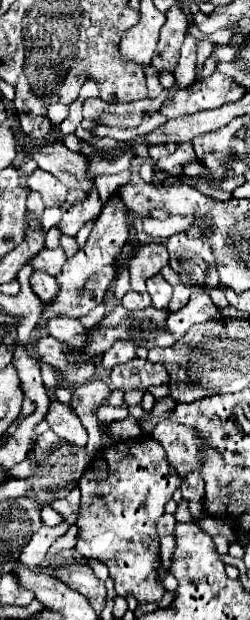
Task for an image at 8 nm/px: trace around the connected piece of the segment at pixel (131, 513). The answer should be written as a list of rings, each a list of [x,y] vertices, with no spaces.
[[[138,437],[124,443],[116,441],[102,447],[78,481],[82,491],[80,515],[76,519],[78,553],[110,569],[114,589],[120,597],[132,595],[136,601],[156,603],[166,593],[158,577],[160,539],[156,519],[164,513],[164,505],[172,499],[180,483],[182,477],[166,461],[164,449],[152,437]]]

